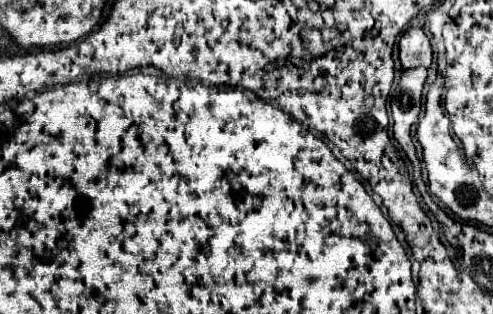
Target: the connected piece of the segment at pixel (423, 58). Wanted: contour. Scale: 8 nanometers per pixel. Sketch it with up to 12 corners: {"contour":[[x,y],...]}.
{"contour":[[408,27],[398,43],[404,69],[430,67],[430,41]]}

